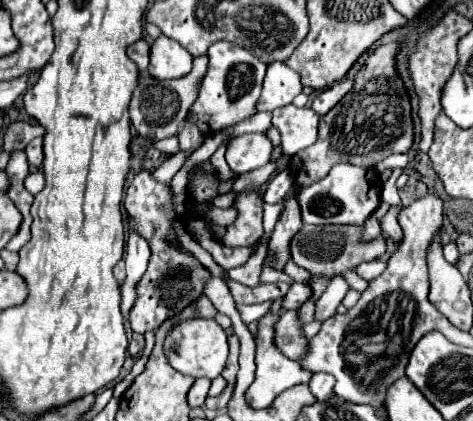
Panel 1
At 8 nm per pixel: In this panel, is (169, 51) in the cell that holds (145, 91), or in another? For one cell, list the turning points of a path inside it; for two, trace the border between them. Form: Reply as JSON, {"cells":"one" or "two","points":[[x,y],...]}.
{"cells":"two","points":[[149,75],[153,76],[154,78],[159,78],[160,80],[171,80],[184,77],[186,74],[189,74],[190,70],[193,68],[193,59]]}

